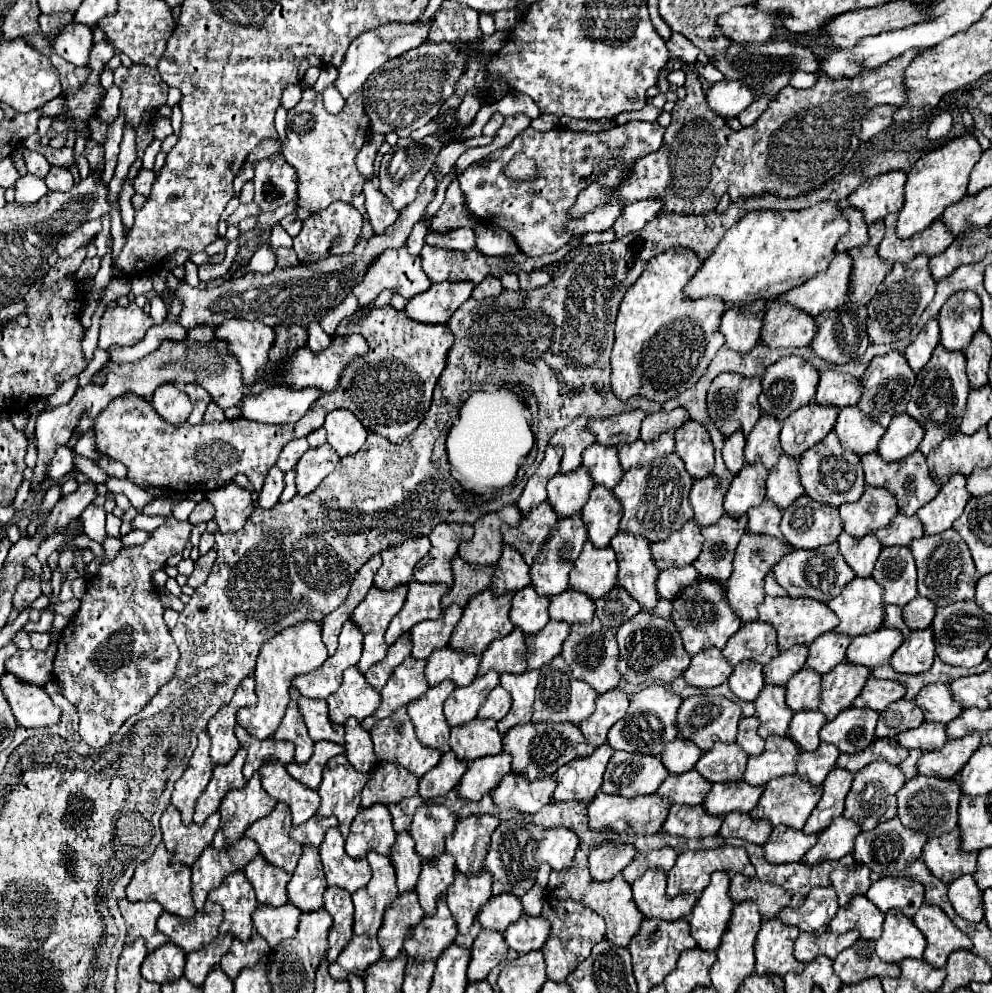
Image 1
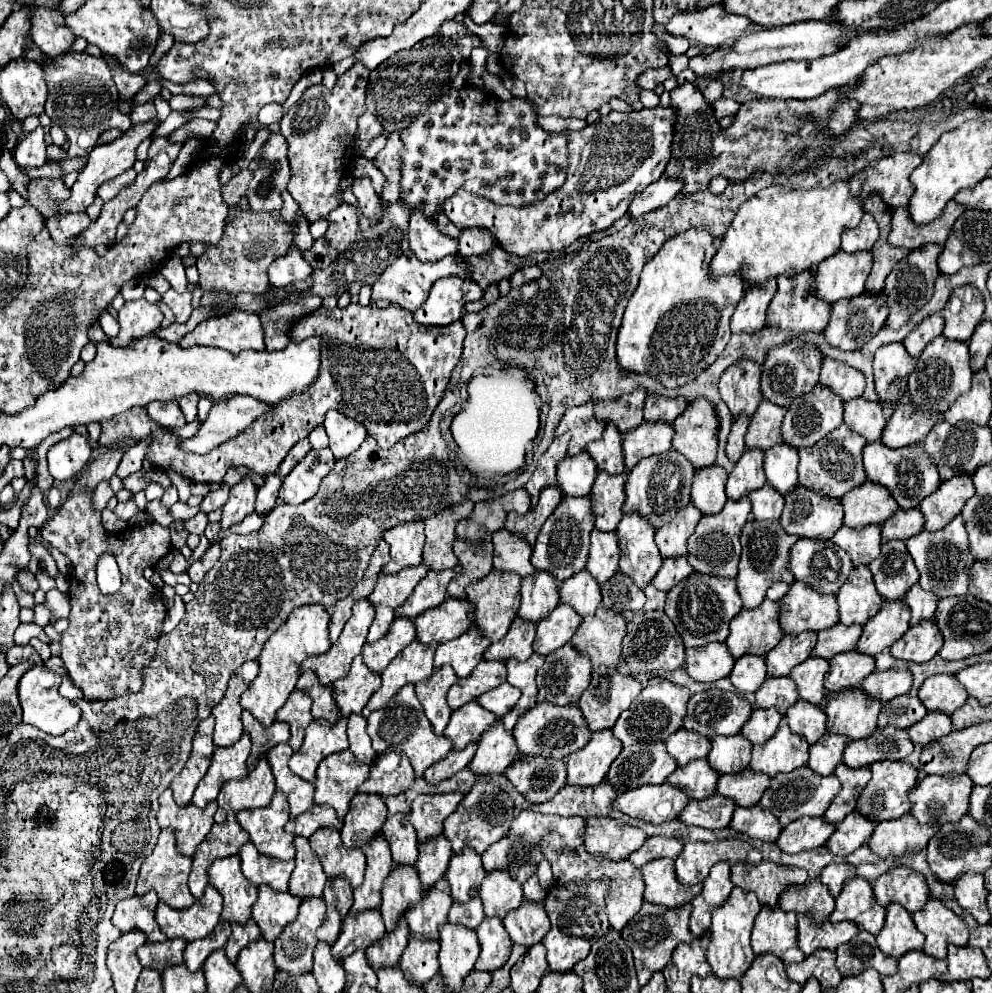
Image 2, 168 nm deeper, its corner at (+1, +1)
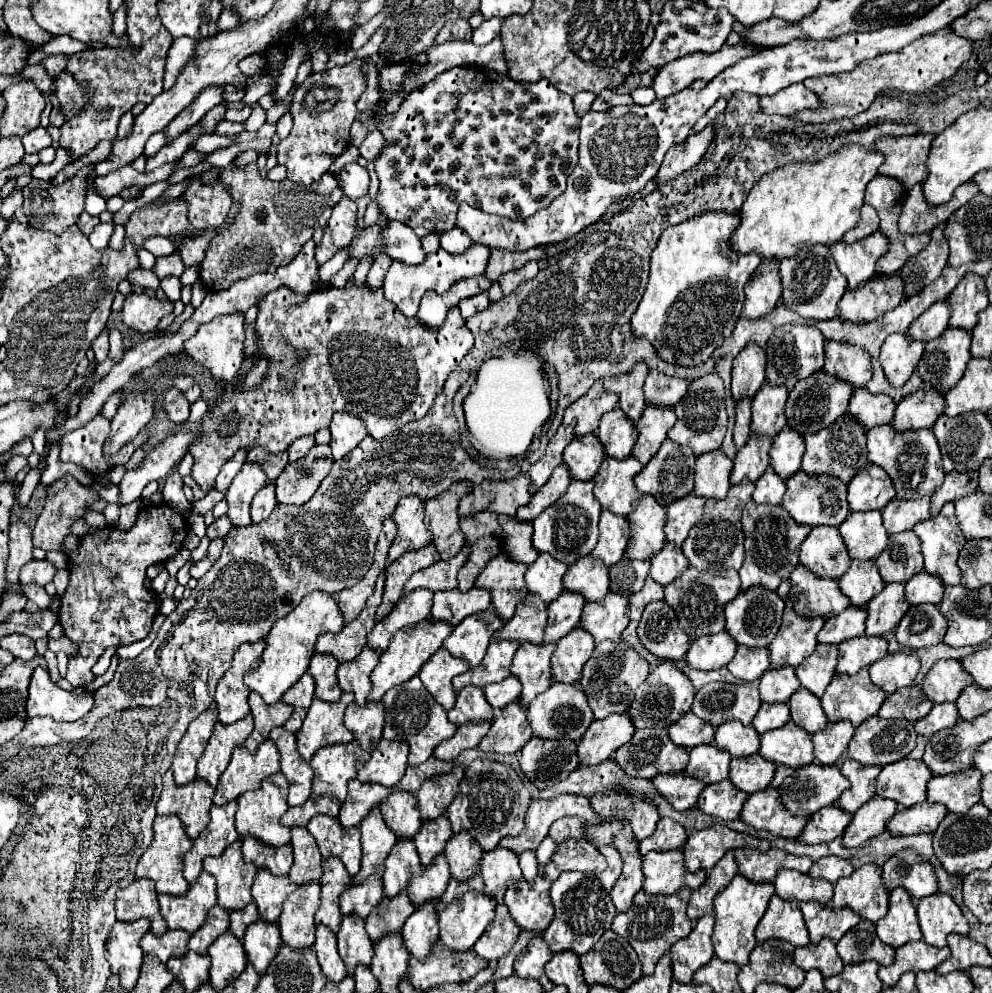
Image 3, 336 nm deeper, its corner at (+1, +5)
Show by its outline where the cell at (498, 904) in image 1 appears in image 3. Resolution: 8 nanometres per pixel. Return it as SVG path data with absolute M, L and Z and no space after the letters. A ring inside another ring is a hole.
M496 847L482 855L480 873L482 873L484 885L486 885L484 891L490 897L494 897L496 903L502 901L508 885L514 885L516 879L522 877L522 871L518 867L518 855L504 847Z

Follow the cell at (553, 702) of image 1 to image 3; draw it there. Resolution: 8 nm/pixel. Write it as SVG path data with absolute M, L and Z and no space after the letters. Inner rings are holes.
M576 627L566 637L562 637L552 655L554 681L576 683L580 679L584 663L592 655L592 649L594 649L594 639L582 627Z

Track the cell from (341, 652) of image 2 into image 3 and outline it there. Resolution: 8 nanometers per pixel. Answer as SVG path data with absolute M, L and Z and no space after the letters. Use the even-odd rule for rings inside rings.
M384 571L378 575L376 591L368 597L366 607L362 609L362 613L352 623L348 623L340 633L322 635L316 643L316 651L334 655L334 657L338 657L338 661L356 659L358 653L362 651L362 647L366 645L368 631L372 631L372 627L376 625L374 613L376 613L376 609L382 601L382 593L384 593Z

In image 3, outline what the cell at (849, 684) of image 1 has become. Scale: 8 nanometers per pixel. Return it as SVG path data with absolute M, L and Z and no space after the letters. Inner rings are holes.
M860 635L856 639L842 641L840 645L840 661L838 661L838 673L858 673L862 667L872 665L874 661L882 659L888 649L888 641L880 635L868 637Z

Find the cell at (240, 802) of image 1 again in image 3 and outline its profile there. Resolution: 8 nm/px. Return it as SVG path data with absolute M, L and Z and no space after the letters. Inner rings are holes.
M272 739L260 743L254 753L240 745L238 749L234 749L232 761L226 771L220 775L214 803L224 805L248 789L258 789L262 779L270 777L276 771L280 771L280 755Z

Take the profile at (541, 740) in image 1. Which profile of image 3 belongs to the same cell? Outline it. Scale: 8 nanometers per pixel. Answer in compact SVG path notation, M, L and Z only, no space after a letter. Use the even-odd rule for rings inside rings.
M552 683L550 689L540 693L538 697L534 697L532 703L528 705L528 721L530 721L536 737L544 737L544 739L566 737L572 741L580 741L580 737L584 735L588 725L594 721L594 715L588 707L588 699L586 699L580 683L572 683L572 685Z

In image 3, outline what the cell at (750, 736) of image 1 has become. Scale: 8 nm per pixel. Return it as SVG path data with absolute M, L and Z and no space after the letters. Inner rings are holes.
M762 703L758 715L752 721L752 727L758 731L758 735L764 735L766 731L778 729L790 721L790 709L786 703Z

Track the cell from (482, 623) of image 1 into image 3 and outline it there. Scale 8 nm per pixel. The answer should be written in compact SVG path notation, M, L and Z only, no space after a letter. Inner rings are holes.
M500 553L500 557L494 557L484 567L484 571L476 579L476 585L490 589L490 593L492 593L492 605L496 607L496 613L500 615L502 621L508 621L508 619L512 619L512 615L516 611L516 605L522 603L524 597L528 595L528 589L526 589L526 583L524 583L524 573L526 573L528 567L524 563L518 563L518 561L510 559L510 557L502 557L502 555L504 553Z

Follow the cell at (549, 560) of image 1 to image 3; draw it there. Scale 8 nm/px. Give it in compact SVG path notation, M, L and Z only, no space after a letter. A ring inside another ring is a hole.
M572 479L568 491L532 521L534 523L532 545L540 553L550 553L558 561L564 561L566 565L572 565L578 557L592 553L598 541L598 517L602 511L600 503L592 495L592 487L594 487L592 481Z

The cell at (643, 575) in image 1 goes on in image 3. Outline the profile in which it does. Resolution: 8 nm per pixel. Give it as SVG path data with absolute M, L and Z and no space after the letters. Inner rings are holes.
M644 495L634 513L628 515L630 521L630 541L626 547L628 559L652 559L664 545L664 525L666 507L654 497Z

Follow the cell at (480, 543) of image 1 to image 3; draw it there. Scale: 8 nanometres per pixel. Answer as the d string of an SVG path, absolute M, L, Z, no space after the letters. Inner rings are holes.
M520 473L506 481L484 481L460 499L458 513L460 517L470 517L478 511L494 511L498 515L514 517L516 509L530 501L528 485L528 473Z

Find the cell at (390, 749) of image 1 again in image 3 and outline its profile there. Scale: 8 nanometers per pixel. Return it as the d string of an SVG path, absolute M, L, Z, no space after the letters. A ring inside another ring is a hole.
M412 677L404 685L390 689L384 695L386 705L386 727L384 727L384 739L390 741L406 741L410 745L410 765L424 763L436 749L438 743L452 737L456 733L456 725L452 725L446 717L446 709L436 703L436 699L426 691L420 677Z

